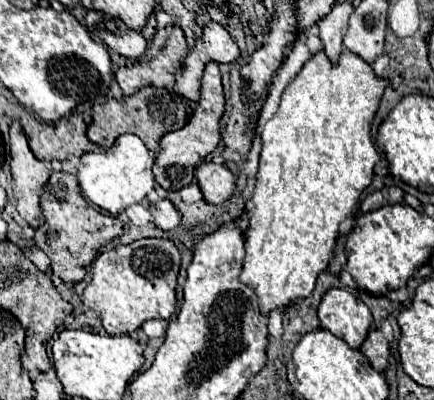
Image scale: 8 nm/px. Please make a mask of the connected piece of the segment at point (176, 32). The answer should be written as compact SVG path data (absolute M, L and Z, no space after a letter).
M174 26L170 30L166 50L162 50L150 62L118 68L116 82L120 84L124 94L134 94L142 86L172 88L174 86L174 74L186 58L186 48L188 48L188 44L186 44L182 28Z

